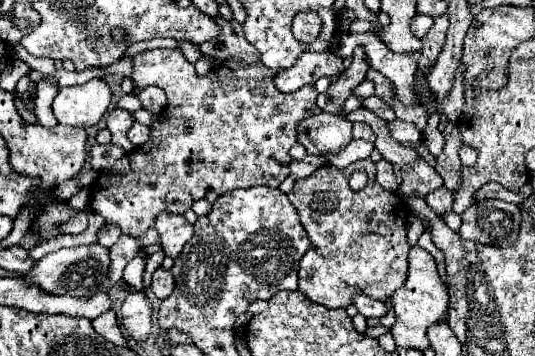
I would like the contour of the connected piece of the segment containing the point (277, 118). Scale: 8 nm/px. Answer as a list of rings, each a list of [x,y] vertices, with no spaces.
[[[178,48],[174,50],[148,50],[132,58],[132,94],[140,92],[146,86],[158,86],[166,92],[168,104],[154,118],[150,126],[148,144],[134,148],[124,154],[108,170],[102,170],[90,188],[90,208],[96,214],[102,214],[106,224],[116,224],[122,234],[128,234],[140,242],[140,246],[156,244],[158,234],[154,230],[154,220],[160,212],[184,214],[190,206],[204,198],[208,190],[218,192],[220,196],[234,188],[250,186],[268,186],[278,188],[284,178],[290,174],[290,154],[288,150],[296,142],[296,120],[306,116],[306,110],[316,102],[316,90],[312,84],[302,86],[296,92],[284,94],[274,86],[276,72],[264,64],[242,64],[238,60],[220,60],[208,70],[206,76],[198,76],[194,64],[190,64]]]

